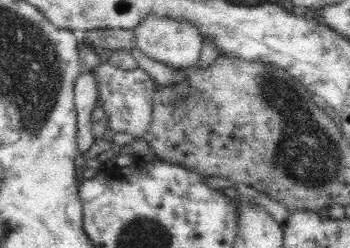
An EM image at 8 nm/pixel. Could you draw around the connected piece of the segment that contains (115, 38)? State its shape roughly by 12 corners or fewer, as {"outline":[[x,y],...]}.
{"outline":[[92,29],[79,39],[108,51],[137,47],[132,29]]}

